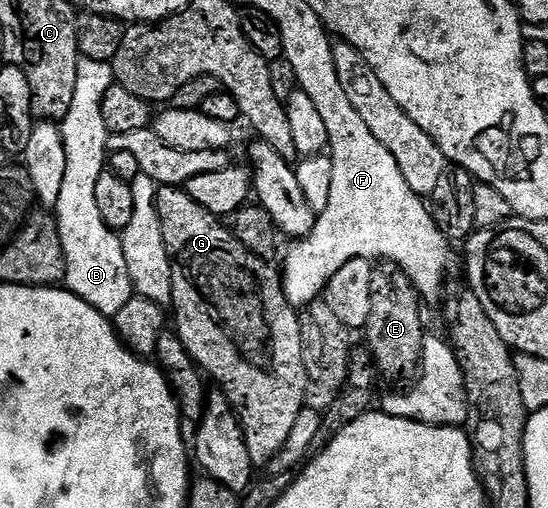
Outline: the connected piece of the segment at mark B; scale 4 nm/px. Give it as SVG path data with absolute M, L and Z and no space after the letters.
M80 58L77 65L77 89L73 89L73 105L69 113L61 121L63 140L65 141L65 181L61 184L61 197L57 197L57 205L53 208L56 223L59 224L59 236L67 262L65 276L66 290L72 291L81 301L88 303L97 313L114 317L135 294L135 287L129 277L129 269L125 265L122 238L101 221L101 209L97 209L97 177L105 170L103 163L109 156L109 132L103 116L105 93L115 82L115 74L110 63Z

